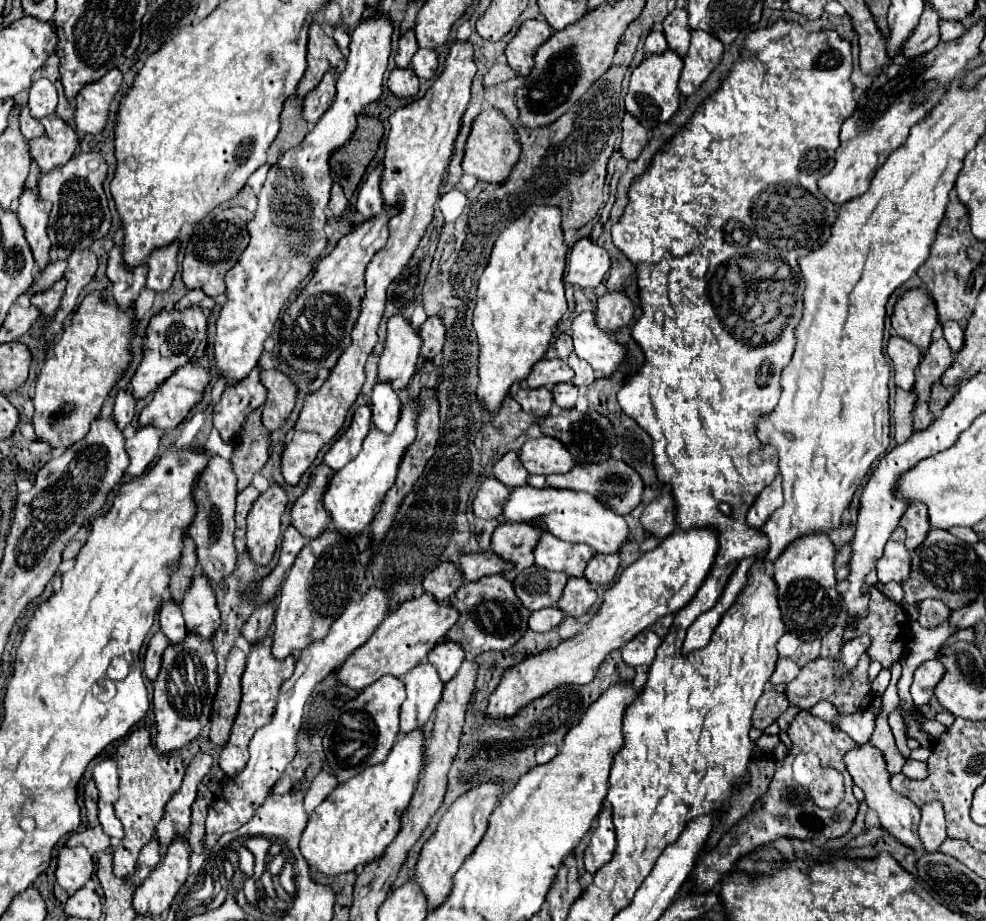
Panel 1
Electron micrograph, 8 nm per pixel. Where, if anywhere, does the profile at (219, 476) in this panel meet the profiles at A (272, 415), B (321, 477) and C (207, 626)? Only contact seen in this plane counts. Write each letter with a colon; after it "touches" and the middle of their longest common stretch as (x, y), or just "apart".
A: apart
B: apart
C: touches (206, 575)

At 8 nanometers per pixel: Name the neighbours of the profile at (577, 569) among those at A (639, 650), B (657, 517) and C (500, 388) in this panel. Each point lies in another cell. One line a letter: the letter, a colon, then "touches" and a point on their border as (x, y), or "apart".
A: apart
B: apart
C: apart

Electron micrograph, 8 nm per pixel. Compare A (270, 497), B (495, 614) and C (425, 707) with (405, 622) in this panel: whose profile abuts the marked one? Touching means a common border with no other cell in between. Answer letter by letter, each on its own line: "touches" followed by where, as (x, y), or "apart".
A: apart
B: touches (455, 620)
C: touches (408, 671)

